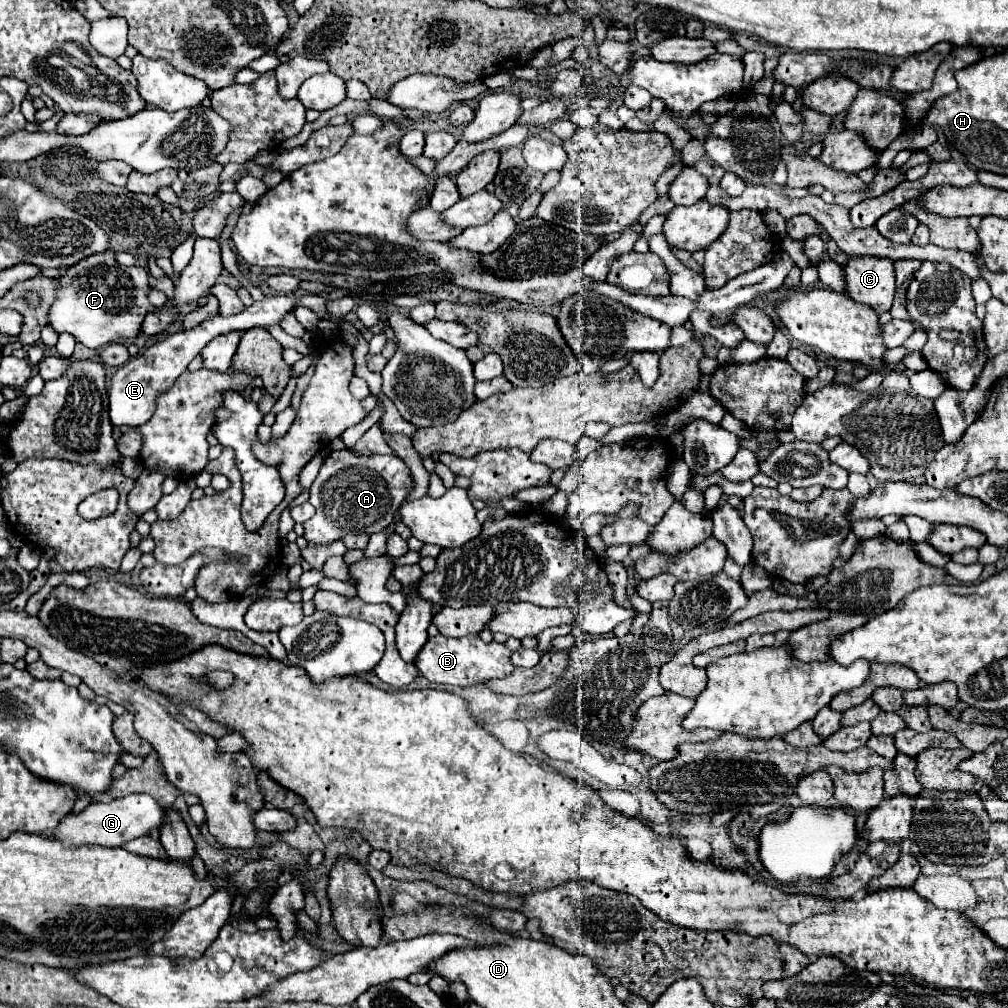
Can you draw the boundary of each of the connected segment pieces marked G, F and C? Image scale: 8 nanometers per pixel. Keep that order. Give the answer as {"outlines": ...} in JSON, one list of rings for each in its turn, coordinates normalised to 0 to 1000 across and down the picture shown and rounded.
{"outlines":[[[[132,787],[120,793],[112,793],[108,797],[90,797],[80,807],[68,807],[61,813],[61,818],[51,826],[53,832],[61,834],[64,840],[76,838],[98,838],[98,840],[120,840],[122,836],[146,828],[150,822],[160,820],[164,811],[164,803],[156,799],[150,789]]],[[[110,247],[78,259],[76,263],[72,263],[68,267],[68,271],[64,275],[59,275],[57,279],[61,281],[61,287],[57,289],[57,299],[53,301],[53,305],[49,309],[49,322],[57,330],[70,330],[78,340],[82,340],[88,346],[102,344],[102,342],[112,340],[116,336],[132,336],[132,334],[136,334],[138,328],[140,328],[140,320],[142,320],[144,313],[154,307],[146,297],[148,287],[150,287],[146,267],[136,265],[136,263],[132,263],[132,265],[118,263],[114,259]]],[[[844,255],[838,263],[838,291],[850,301],[862,303],[870,313],[884,307],[888,271],[884,257]]]]}

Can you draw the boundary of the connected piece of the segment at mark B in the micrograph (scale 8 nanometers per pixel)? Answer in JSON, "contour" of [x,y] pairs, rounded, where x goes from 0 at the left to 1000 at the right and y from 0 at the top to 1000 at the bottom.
{"contour":[[[434,630],[426,634],[418,648],[414,650],[412,662],[420,672],[424,672],[430,678],[443,678],[443,680],[457,680],[465,682],[471,678],[483,678],[485,674],[497,674],[507,670],[509,658],[507,658],[507,646],[503,640],[497,638],[481,638],[475,632],[461,630],[455,634],[443,634],[439,630]]]}

